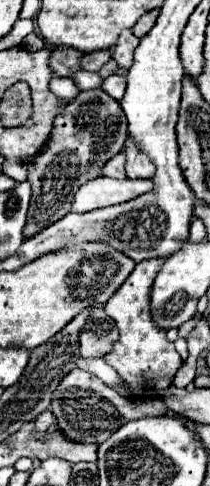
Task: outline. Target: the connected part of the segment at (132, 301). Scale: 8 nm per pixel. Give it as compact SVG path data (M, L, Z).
M164 257L156 259L146 259L136 265L136 269L130 273L130 277L124 281L124 285L114 293L106 305L104 311L114 319L120 339L114 345L114 349L104 357L122 377L122 381L134 385L134 393L140 399L154 399L160 397L166 387L172 385L172 377L182 365L182 357L174 349L174 343L168 341L166 329L160 329L152 321L152 311L150 311L150 293L152 293L152 283L162 267L166 263Z

